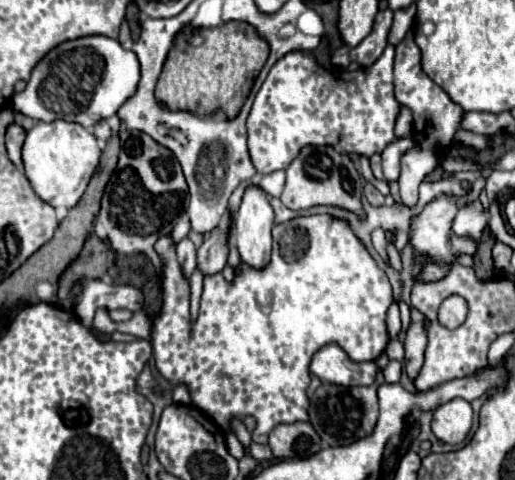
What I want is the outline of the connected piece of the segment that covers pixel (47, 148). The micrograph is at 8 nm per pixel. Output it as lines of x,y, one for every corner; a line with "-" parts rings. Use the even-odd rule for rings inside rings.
57,119
53,123
39,121
31,131
27,131
23,143
23,169
29,179
33,191
41,201
51,207
75,207
81,195
85,193
91,175
99,165
101,149
97,147
97,139
79,123
69,123

